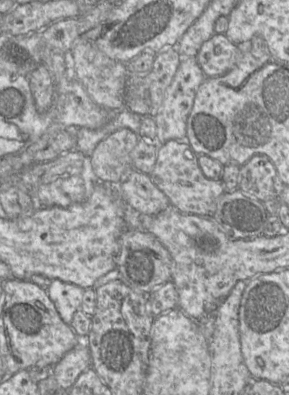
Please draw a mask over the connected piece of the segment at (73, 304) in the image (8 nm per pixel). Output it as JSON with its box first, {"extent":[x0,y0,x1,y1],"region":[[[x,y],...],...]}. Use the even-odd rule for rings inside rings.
{"extent":[29,275,85,325],"region":[[[32,275],[29,281],[47,291],[56,311],[67,325],[71,324],[73,315],[80,309],[85,289],[58,279],[50,280],[41,275]]]}

